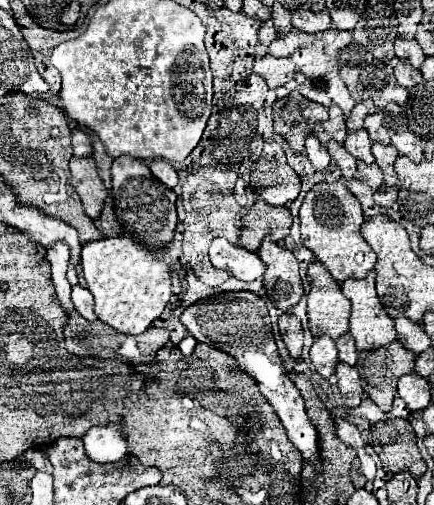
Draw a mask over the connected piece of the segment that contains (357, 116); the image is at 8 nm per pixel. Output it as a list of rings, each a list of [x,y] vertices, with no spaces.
[[[360,102],[360,104],[348,114],[348,118],[346,118],[348,130],[360,130],[360,128],[362,128],[362,120],[364,120],[366,114],[368,114],[368,108],[364,106],[364,102]]]

